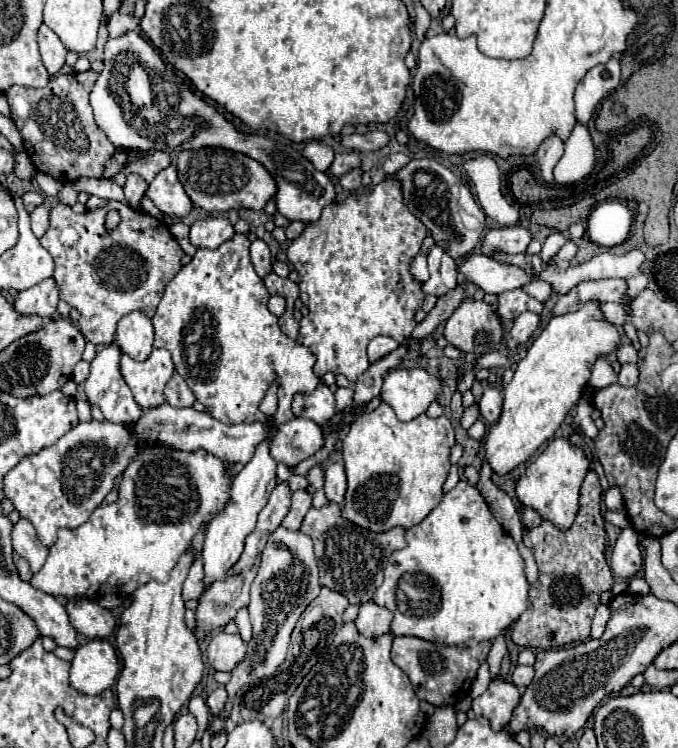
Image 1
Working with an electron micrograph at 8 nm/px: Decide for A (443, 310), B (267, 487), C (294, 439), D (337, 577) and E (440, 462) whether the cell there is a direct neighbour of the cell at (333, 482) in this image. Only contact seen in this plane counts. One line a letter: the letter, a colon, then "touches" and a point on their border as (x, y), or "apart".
A: apart
B: apart
C: apart
D: touches (335, 502)
E: touches (345, 480)

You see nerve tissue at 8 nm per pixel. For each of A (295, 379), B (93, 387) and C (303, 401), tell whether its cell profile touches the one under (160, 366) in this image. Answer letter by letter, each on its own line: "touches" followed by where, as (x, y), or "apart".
A: touches (170, 355)
B: touches (127, 383)
C: apart

